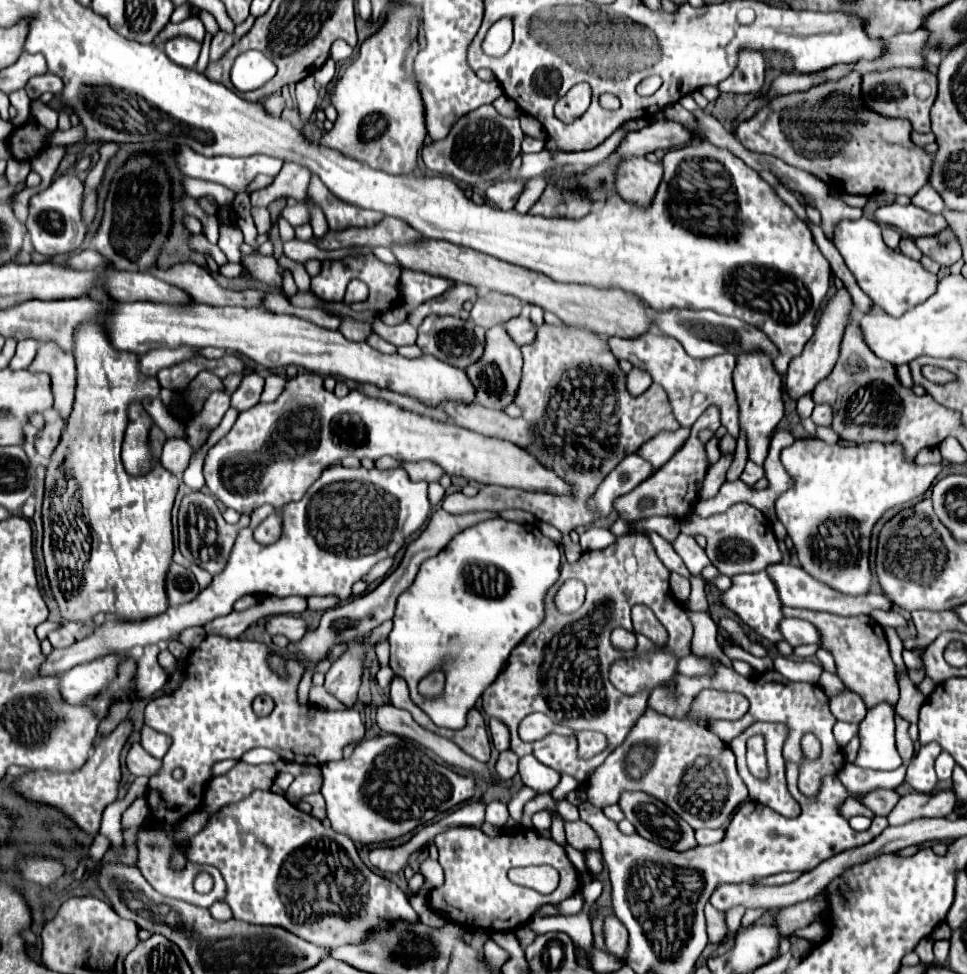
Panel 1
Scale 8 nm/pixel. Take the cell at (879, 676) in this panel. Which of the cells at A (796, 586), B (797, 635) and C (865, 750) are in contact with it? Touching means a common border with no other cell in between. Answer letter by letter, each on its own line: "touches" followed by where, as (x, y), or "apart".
A: touches (826, 611)
B: touches (809, 623)
C: touches (880, 703)

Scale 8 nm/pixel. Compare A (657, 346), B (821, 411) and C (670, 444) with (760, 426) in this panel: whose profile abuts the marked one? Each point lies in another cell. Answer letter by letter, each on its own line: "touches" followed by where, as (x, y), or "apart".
A: touches (734, 394)
B: apart
C: apart

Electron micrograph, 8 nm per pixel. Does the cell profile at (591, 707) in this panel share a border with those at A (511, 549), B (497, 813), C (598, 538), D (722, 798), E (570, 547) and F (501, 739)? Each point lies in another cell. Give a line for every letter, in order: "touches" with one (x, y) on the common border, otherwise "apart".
A: touches (509, 655)
B: apart
C: touches (602, 547)
D: touches (617, 746)
E: touches (575, 560)
F: touches (507, 727)

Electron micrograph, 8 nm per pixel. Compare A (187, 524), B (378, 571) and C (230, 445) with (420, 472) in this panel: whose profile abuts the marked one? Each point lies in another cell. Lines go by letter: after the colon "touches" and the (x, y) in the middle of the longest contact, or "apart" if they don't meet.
A: apart
B: apart
C: touches (426, 460)

